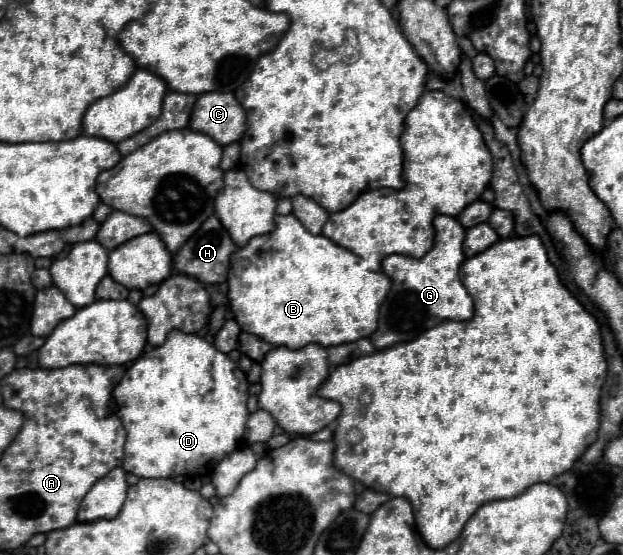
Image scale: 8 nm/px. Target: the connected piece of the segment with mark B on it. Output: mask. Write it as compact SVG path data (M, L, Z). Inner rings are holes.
M276 215L276 229L272 233L252 237L244 247L240 247L230 259L230 273L230 311L242 331L256 335L270 345L294 351L308 343L332 347L370 337L376 331L380 305L390 291L390 279L382 271L364 269L360 257L332 243L324 235L312 235L294 215Z

